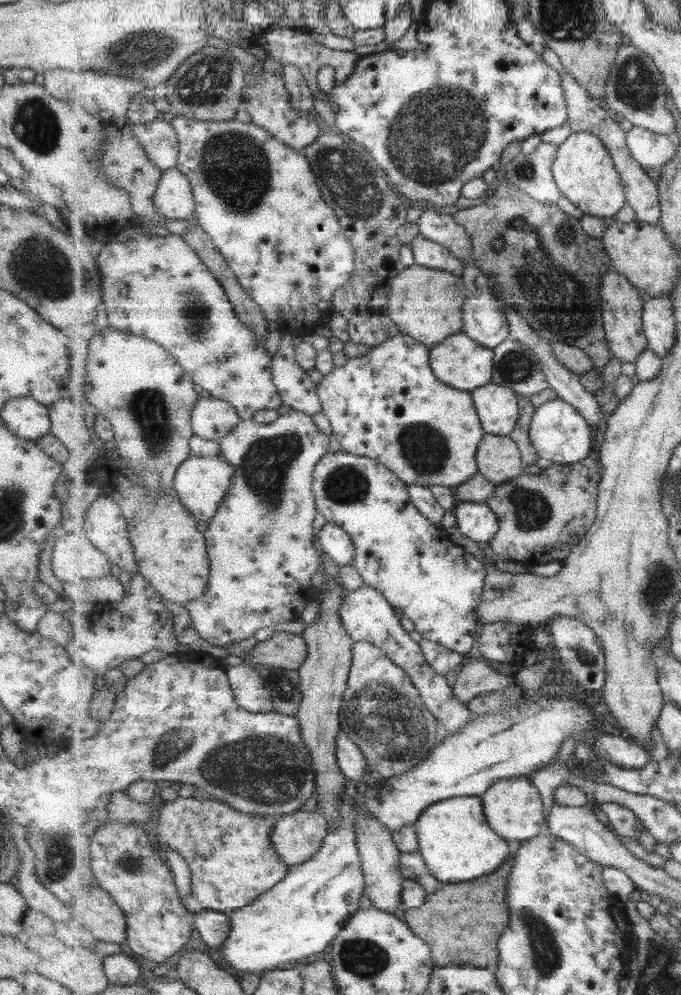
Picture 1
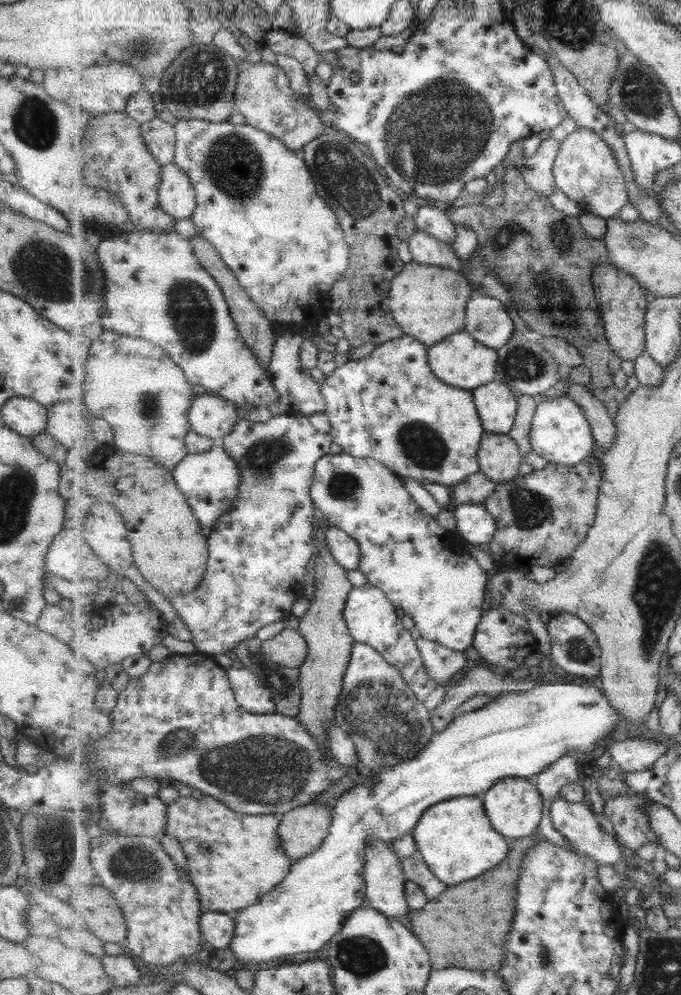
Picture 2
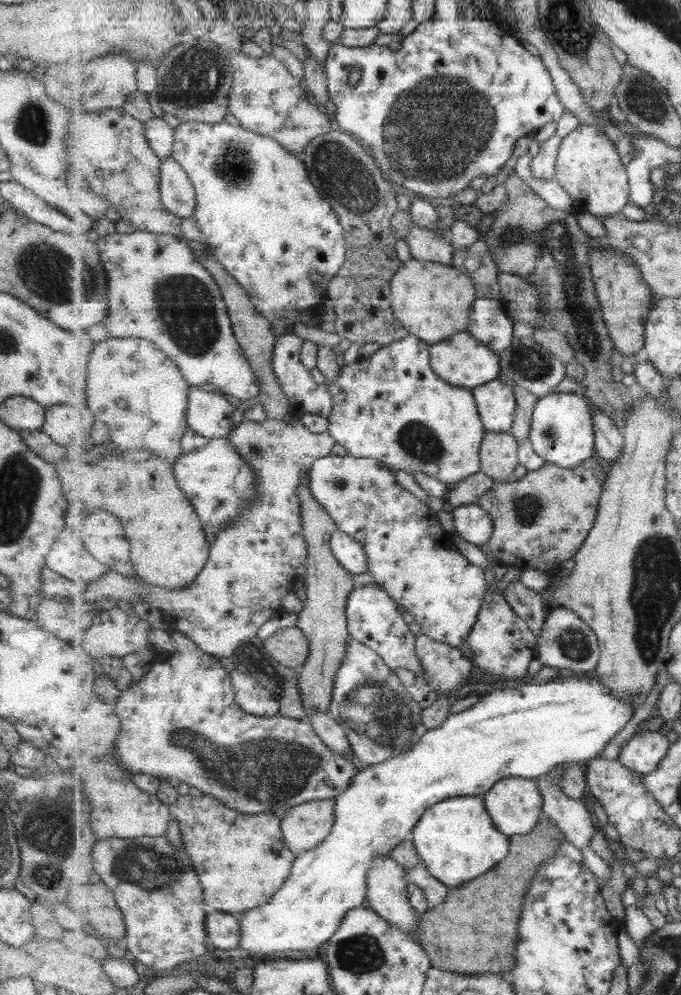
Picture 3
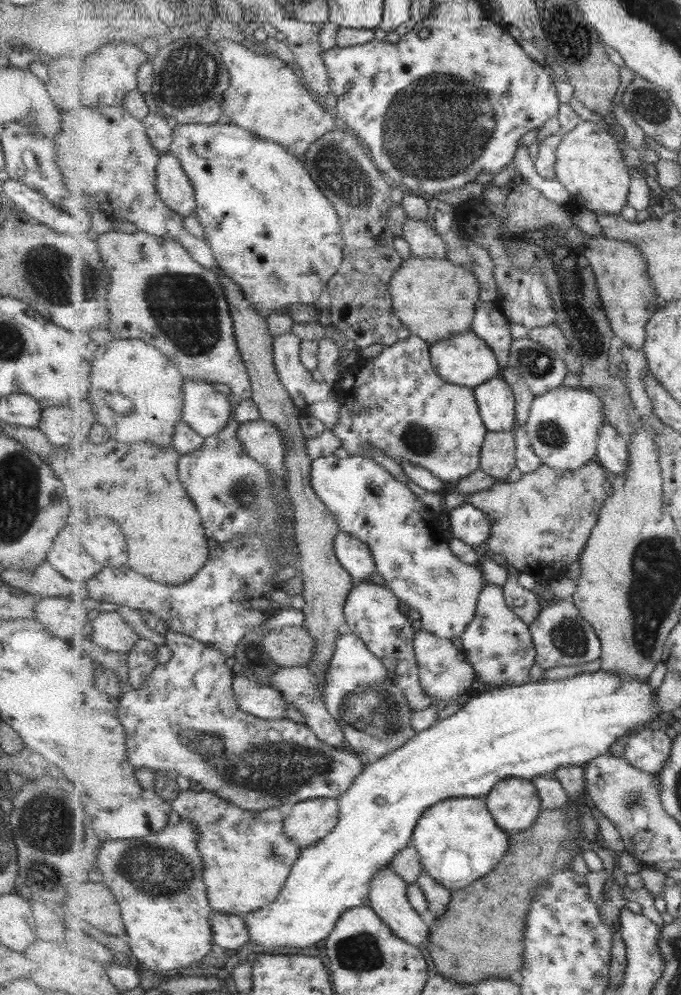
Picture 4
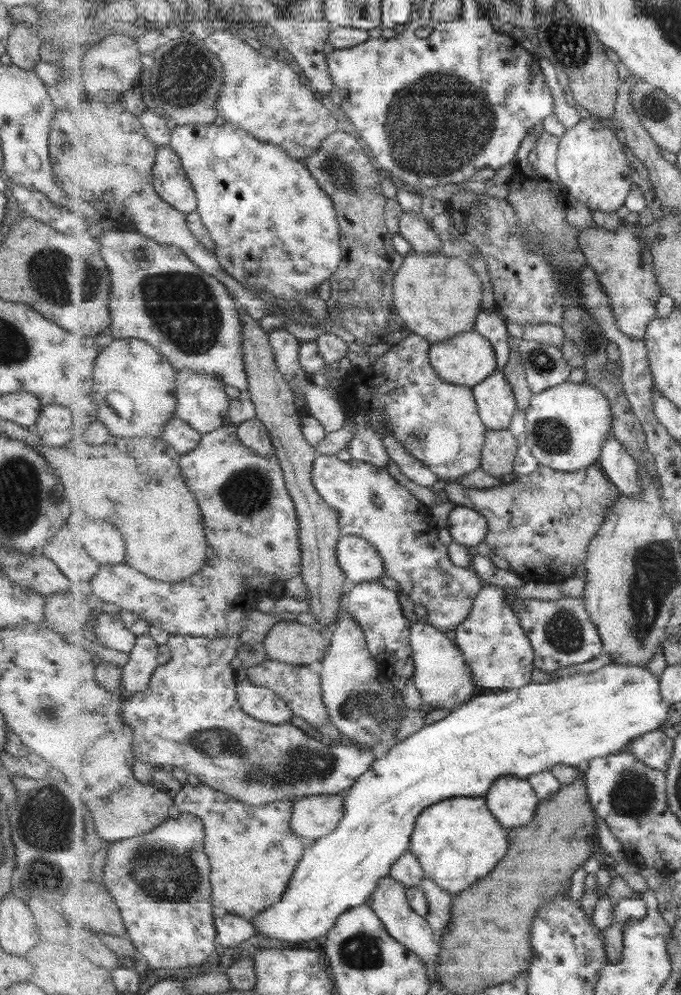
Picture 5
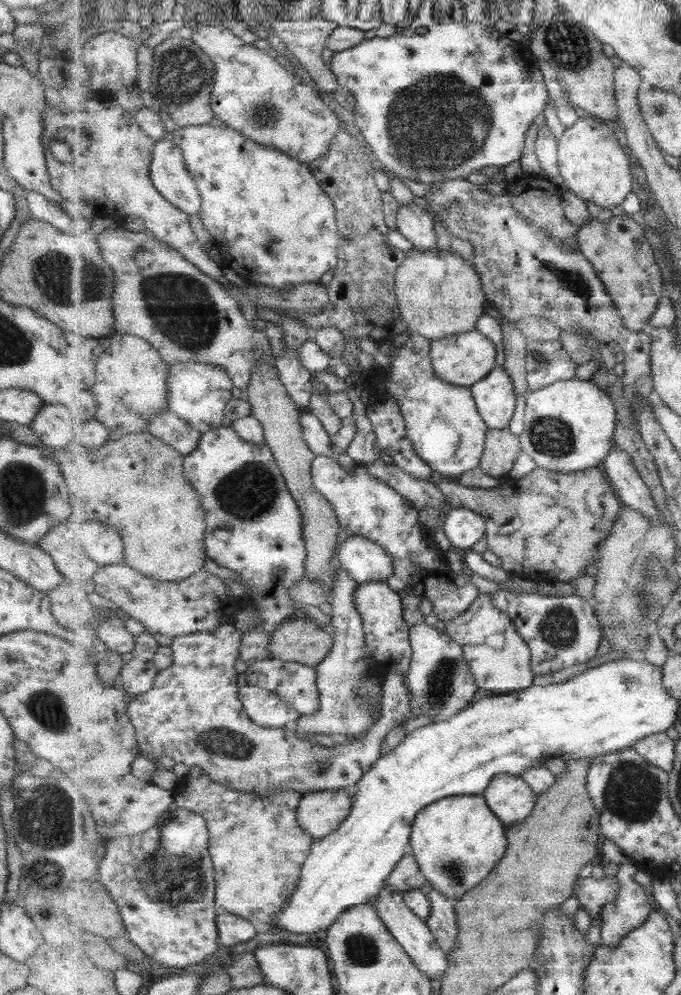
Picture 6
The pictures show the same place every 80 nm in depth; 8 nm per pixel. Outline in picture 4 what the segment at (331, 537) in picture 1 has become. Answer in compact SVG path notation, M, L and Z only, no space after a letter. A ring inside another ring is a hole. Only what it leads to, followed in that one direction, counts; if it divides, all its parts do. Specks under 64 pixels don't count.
M339 531L335 537L335 551L338 559L349 574L358 583L359 580L373 576L378 572L374 555L365 542L351 534Z

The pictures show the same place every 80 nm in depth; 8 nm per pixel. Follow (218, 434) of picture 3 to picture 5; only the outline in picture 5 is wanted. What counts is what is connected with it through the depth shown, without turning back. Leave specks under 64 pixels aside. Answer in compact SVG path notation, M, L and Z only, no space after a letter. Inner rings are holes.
M178 369L177 383L177 406L176 416L188 422L201 434L207 434L221 429L226 424L230 413L230 400L225 394L226 382L215 375L195 372L189 369Z

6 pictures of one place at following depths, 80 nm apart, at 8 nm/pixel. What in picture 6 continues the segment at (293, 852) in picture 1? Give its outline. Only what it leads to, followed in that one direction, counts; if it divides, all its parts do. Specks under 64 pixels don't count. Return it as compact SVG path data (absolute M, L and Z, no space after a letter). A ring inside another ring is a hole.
M356 789L322 790L302 795L298 822L316 840L334 833L351 815Z

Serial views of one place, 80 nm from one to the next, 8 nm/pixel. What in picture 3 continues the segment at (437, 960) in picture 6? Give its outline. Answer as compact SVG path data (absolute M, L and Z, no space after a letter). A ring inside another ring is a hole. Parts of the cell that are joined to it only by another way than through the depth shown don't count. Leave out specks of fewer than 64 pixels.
M378 856L374 865L367 875L368 903L379 916L386 918L391 924L398 926L401 930L411 933L417 938L419 932L419 916L411 906L408 895L408 880L406 879L406 869L391 856Z

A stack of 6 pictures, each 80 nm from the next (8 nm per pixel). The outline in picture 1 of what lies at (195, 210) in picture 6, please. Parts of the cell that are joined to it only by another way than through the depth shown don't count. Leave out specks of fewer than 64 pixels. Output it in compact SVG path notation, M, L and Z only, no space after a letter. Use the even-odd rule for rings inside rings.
M178 167L162 171L154 203L167 220L191 221L196 209L192 184Z

